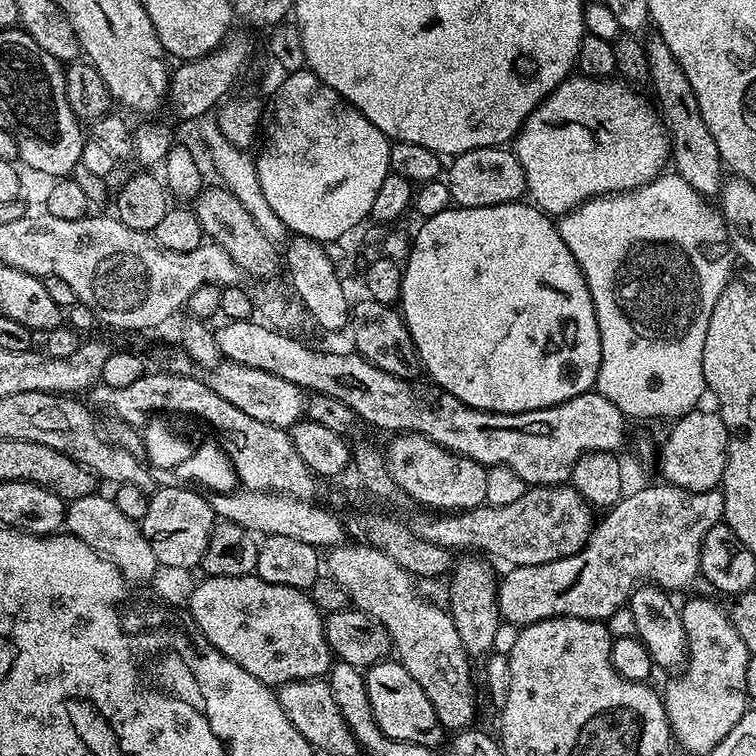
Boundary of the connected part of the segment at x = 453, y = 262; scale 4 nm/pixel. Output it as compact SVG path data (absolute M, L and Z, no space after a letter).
M531 202L482 206L481 208L457 208L453 206L442 210L442 214L434 214L433 216L427 217L421 224L424 225L422 225L417 232L415 230L414 235L411 237L412 249L409 250L409 256L402 264L404 277L402 278L402 290L400 291L398 308L404 317L404 321L408 327L408 333L416 347L416 352L420 355L420 363L423 371L426 373L426 376L428 372L427 379L431 381L431 383L437 384L442 390L446 390L450 394L454 394L454 398L466 402L466 406L477 408L483 412L529 412L530 410L538 410L539 408L549 408L550 406L558 406L578 394L590 392L595 389L598 370L602 362L602 338L598 334L598 318L594 314L594 302L590 298L590 290L586 286L586 278L582 274L582 270L578 266L574 254L570 254L570 246L566 246L566 242L562 242L562 234L560 233L557 221L553 219L549 213L541 212L540 209Z

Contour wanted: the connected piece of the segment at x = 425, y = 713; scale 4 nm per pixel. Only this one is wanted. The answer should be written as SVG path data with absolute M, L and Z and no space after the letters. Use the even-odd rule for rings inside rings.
M385 658L367 669L364 681L370 694L370 710L374 714L374 722L378 722L382 734L433 750L445 743L446 730L440 725L430 698L426 698L422 686L418 686L418 682L410 678L403 664L395 659Z

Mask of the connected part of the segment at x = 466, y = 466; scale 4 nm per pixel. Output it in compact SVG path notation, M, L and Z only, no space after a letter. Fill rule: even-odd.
M396 434L392 445L386 448L388 473L392 480L428 510L467 510L481 507L486 501L486 474L488 468L457 452L438 446L430 438L415 434Z

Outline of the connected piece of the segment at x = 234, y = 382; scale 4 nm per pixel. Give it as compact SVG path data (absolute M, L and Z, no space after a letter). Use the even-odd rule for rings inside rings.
M221 362L207 373L206 383L210 390L214 390L214 394L222 394L226 402L231 402L238 406L238 410L250 414L250 418L258 418L258 422L270 422L270 426L288 430L299 420L305 419L305 389L294 386L294 382L286 382L286 378L278 378L278 374L270 374L254 366Z

